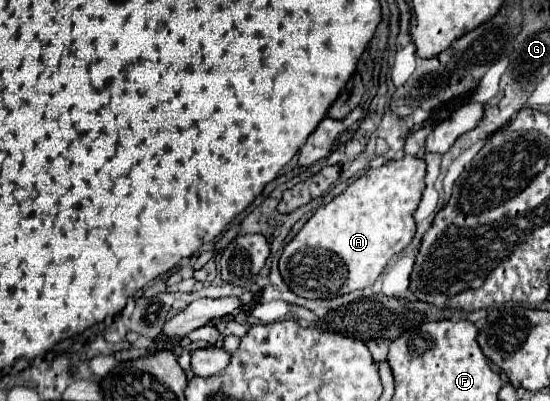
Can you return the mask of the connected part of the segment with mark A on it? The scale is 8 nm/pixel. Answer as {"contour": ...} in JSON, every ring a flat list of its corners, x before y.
{"contour":[[405,155,399,161,389,161,379,169,367,169,341,195,319,207,313,217,287,243,279,257,279,271,287,287,305,299,331,299,357,289,367,289,381,275,385,265,399,255,415,235,413,211,417,209,425,189,425,161]]}

